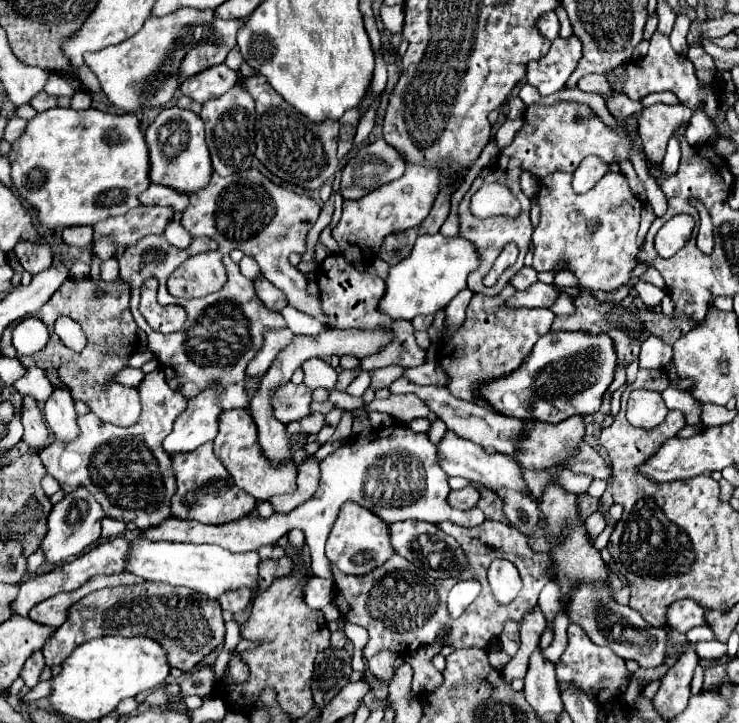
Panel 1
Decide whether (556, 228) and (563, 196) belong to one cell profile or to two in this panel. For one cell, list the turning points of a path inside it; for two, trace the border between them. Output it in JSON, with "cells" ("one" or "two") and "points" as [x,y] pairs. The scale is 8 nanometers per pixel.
{"cells":"one","points":[[560,212]]}

